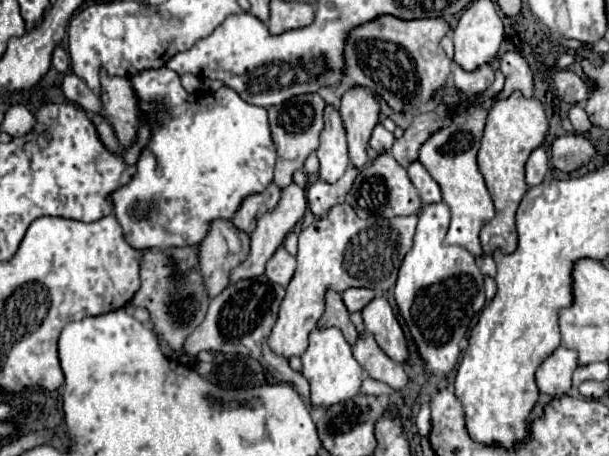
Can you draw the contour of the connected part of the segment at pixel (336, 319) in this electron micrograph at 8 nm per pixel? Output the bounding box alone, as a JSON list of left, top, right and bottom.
[317,289,357,345]

